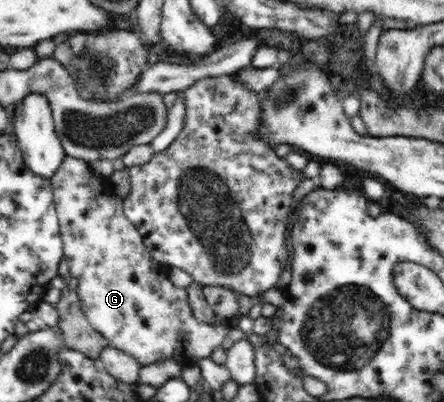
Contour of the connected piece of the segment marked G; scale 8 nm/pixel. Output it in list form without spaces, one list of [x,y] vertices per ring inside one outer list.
[[[68,155],[62,159],[58,170],[56,170],[50,179],[54,193],[53,197],[57,217],[59,218],[61,226],[63,254],[66,257],[66,261],[68,261],[71,277],[74,277],[74,280],[78,283],[76,290],[77,296],[79,297],[82,312],[86,315],[86,319],[88,319],[90,325],[106,337],[110,347],[117,348],[118,350],[122,350],[126,354],[133,356],[141,366],[156,364],[158,361],[174,356],[174,353],[180,354],[183,359],[186,358],[190,360],[210,357],[211,352],[216,347],[220,347],[224,338],[228,336],[228,327],[210,326],[206,323],[202,323],[194,316],[192,307],[190,307],[190,301],[188,301],[188,291],[183,287],[175,287],[168,279],[167,268],[165,266],[158,265],[158,263],[150,257],[150,251],[146,249],[142,235],[138,233],[134,224],[128,220],[128,217],[123,211],[123,199],[116,195],[112,196],[110,194],[106,194],[103,187],[104,182],[100,182],[100,178],[98,178],[98,188],[100,188],[100,190],[98,190],[98,194],[94,194],[94,192],[96,192],[96,176],[92,174],[91,166],[86,161],[82,161],[82,159],[72,158]]]

